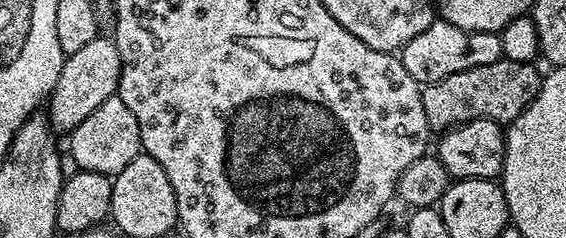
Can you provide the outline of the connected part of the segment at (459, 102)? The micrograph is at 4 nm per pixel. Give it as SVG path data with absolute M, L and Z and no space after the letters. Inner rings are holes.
M502 57L490 65L466 69L462 73L454 73L437 83L427 84L422 90L422 109L426 109L426 121L429 128L433 132L443 133L450 127L458 126L459 123L475 119L493 119L501 125L513 123L528 108L530 101L536 99L542 78L542 71L539 71L536 66L535 62L523 63Z

